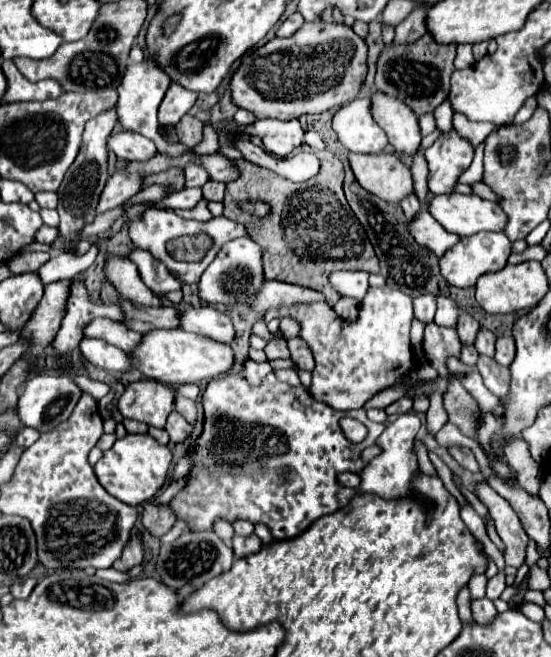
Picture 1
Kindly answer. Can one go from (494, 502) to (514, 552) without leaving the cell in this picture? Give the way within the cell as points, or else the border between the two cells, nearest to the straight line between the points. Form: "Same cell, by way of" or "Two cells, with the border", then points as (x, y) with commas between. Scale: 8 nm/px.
Same cell, by way of (502, 525)

